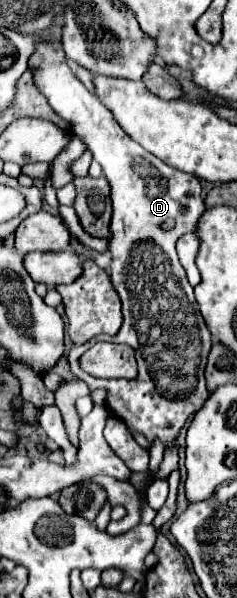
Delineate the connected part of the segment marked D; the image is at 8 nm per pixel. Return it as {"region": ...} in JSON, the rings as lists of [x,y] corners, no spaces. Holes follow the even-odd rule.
{"region":[[[51,41],[37,45],[29,67],[35,67],[39,91],[47,95],[47,101],[57,115],[73,123],[73,133],[87,143],[87,149],[103,167],[111,185],[111,281],[123,303],[123,325],[113,337],[97,335],[83,345],[71,345],[67,357],[71,373],[83,379],[91,391],[105,389],[111,415],[123,419],[131,433],[145,435],[149,445],[159,439],[165,449],[177,447],[181,427],[211,395],[203,377],[211,349],[211,333],[197,309],[193,287],[189,285],[175,251],[175,243],[181,235],[197,233],[199,217],[205,211],[201,183],[195,175],[165,165],[135,143],[97,95],[87,91],[73,75],[65,63],[63,51]],[[181,207],[187,211],[181,213]],[[97,341],[123,341],[131,345],[137,351],[139,375],[135,379],[95,379],[87,375],[79,367],[79,357]]]}

